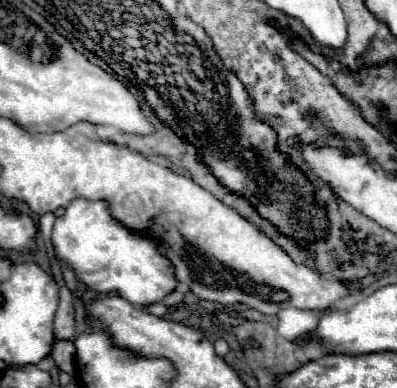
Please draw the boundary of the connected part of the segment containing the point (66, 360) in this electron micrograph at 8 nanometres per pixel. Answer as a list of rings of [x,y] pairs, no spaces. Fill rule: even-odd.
[[[56,341],[52,349],[52,357],[58,367],[74,367],[74,345],[72,341]]]

